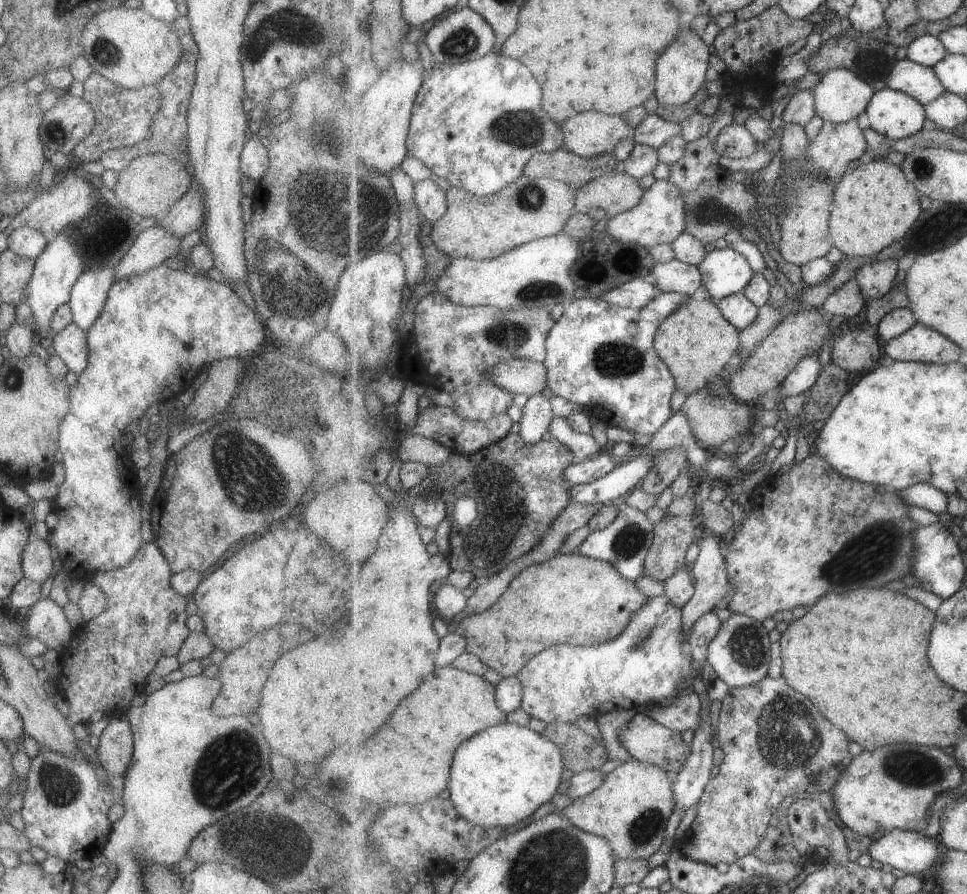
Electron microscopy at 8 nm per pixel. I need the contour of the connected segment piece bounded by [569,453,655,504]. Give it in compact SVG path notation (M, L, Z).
M640 454L627 463L620 464L611 474L583 485L573 485L569 490L569 498L573 503L579 504L606 504L607 502L616 502L623 500L627 494L641 485L649 470L655 466L655 456Z

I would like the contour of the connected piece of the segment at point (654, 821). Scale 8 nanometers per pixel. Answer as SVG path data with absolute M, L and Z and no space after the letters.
M634 758L607 773L605 782L595 792L568 802L560 813L567 816L576 828L607 838L618 860L647 860L663 844L667 820L677 808L671 790L673 779L674 774L669 771Z

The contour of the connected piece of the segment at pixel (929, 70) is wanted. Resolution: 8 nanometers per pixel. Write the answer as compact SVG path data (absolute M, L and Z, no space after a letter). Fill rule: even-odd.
M906 58L899 60L889 75L887 87L903 91L923 104L931 104L941 98L947 88L934 67L925 66Z

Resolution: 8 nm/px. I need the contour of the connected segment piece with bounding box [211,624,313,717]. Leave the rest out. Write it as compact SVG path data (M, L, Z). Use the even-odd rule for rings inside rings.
M287 624L281 628L263 630L263 632L255 634L253 638L249 638L237 650L229 652L225 656L225 660L218 665L217 678L221 684L221 690L212 700L211 712L217 717L237 716L237 714L247 717L251 712L257 712L259 700L261 700L261 686L263 686L273 662L283 652L287 652L303 642L309 642L309 640L313 640L313 634L309 630Z

